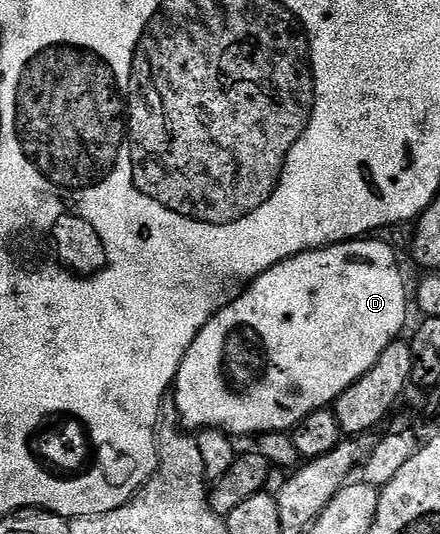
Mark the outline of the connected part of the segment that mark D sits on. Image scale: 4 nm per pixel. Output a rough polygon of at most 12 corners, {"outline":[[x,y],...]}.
{"outline":[[366,236],[269,266],[192,340],[187,431],[281,434],[406,326]]}

